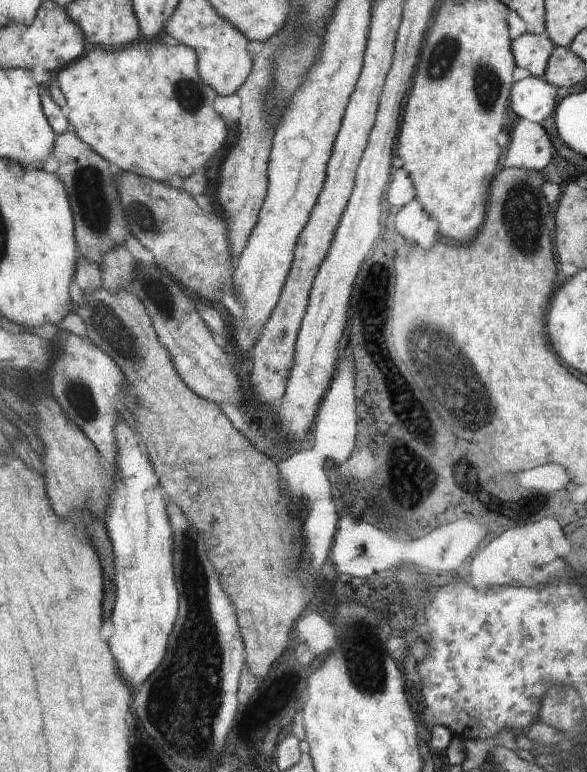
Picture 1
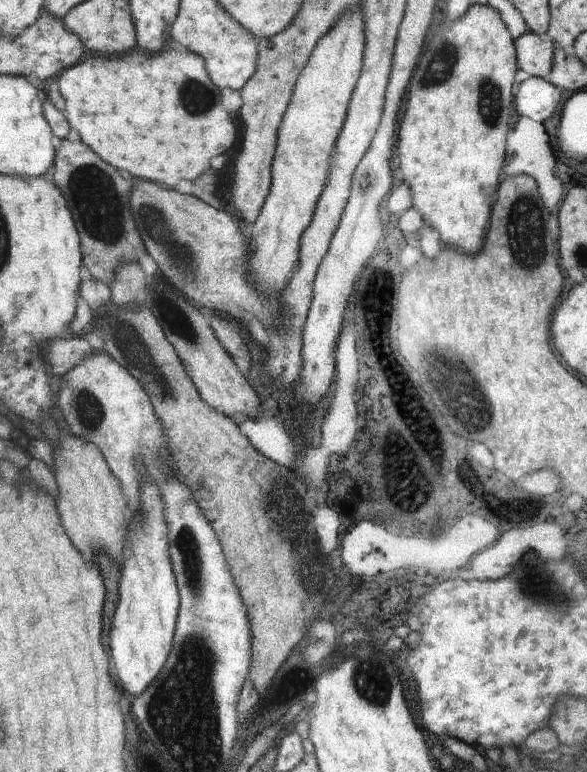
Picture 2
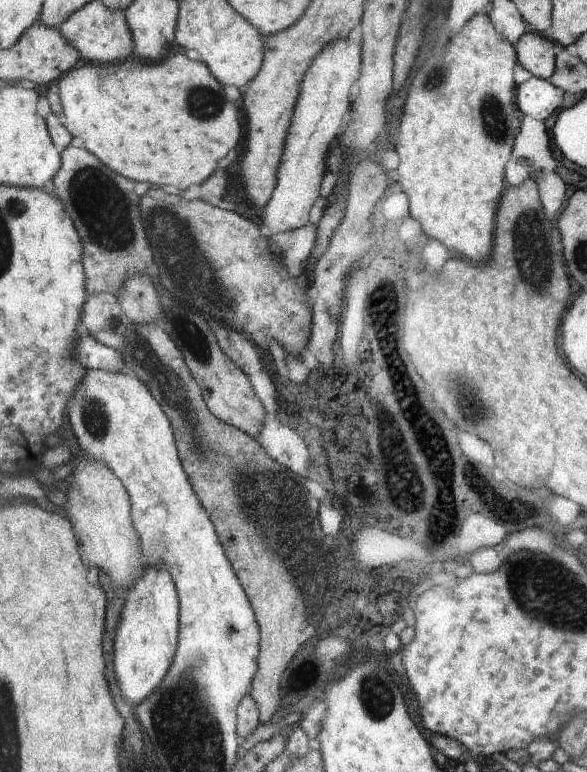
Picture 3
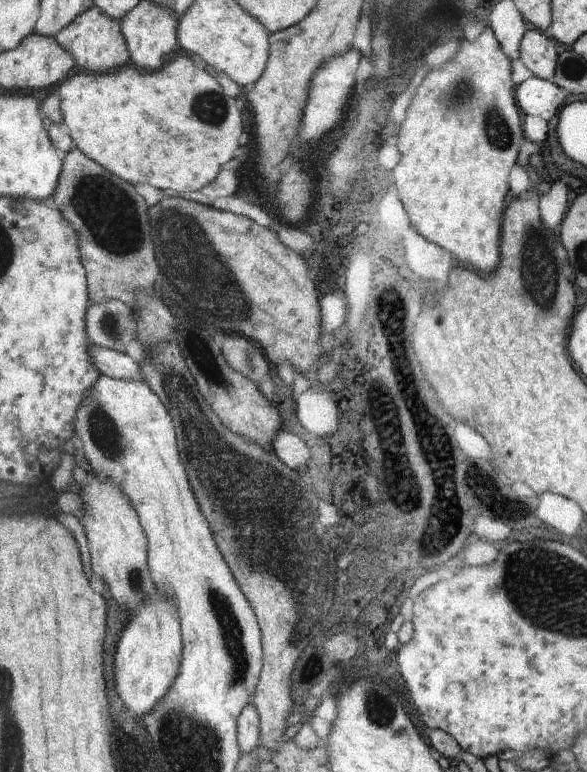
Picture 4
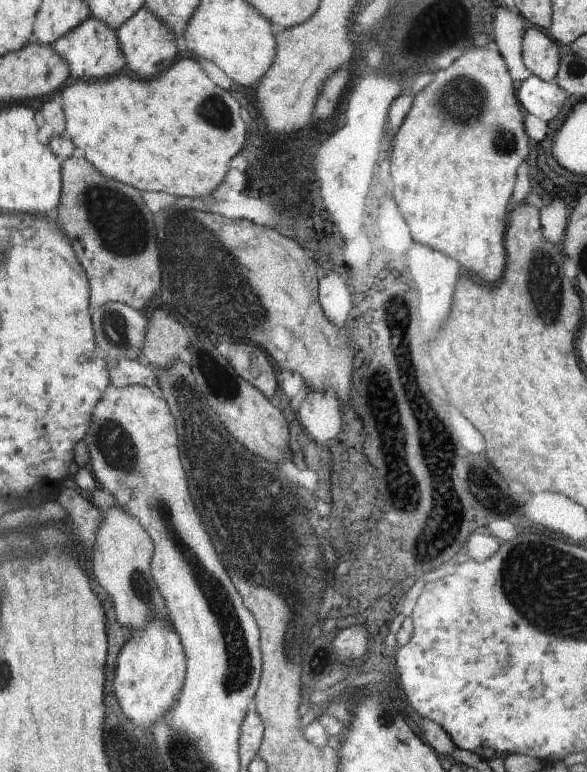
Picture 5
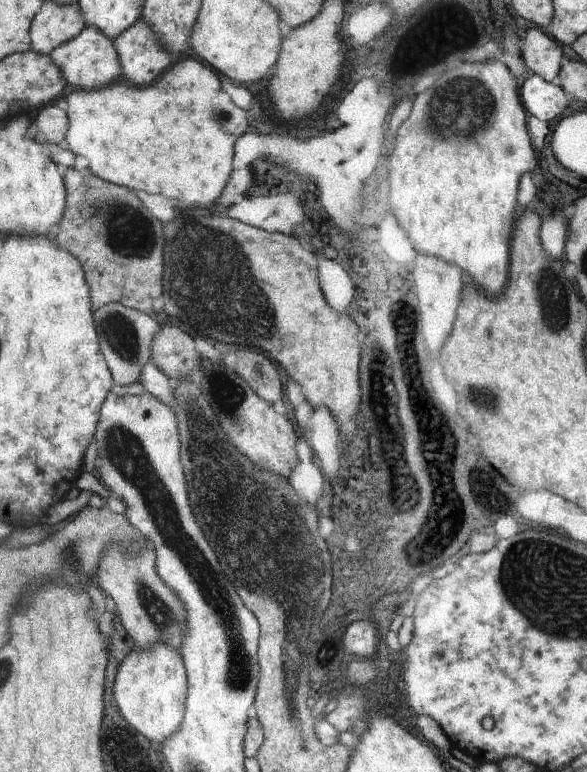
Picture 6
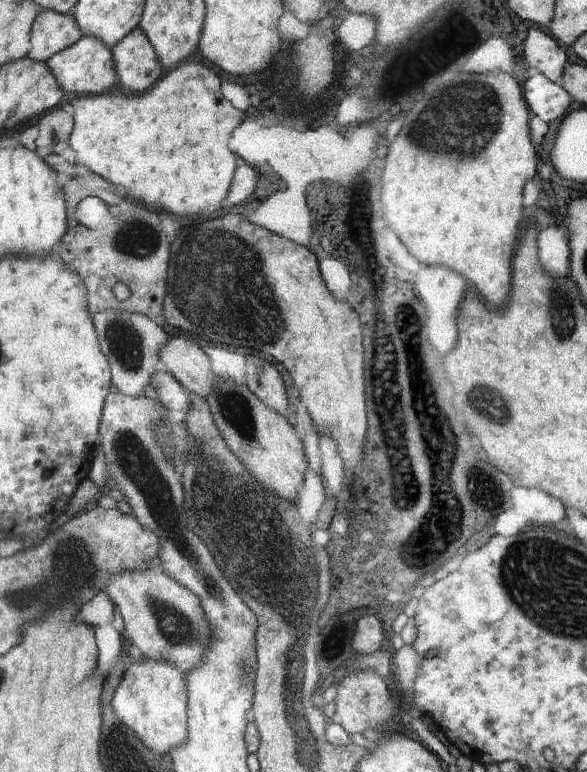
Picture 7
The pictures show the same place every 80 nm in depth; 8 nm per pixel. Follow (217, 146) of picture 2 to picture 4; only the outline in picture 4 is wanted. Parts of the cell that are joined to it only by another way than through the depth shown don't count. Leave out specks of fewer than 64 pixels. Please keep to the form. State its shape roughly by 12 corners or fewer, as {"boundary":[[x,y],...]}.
{"boundary":[[178,56],[78,70],[58,92],[80,149],[118,178],[204,188],[244,132]]}

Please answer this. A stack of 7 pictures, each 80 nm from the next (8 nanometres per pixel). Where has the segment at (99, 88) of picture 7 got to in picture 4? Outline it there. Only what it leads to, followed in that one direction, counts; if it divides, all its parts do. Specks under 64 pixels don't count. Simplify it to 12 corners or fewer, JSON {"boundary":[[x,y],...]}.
{"boundary":[[96,5],[60,33],[79,70],[102,74],[130,58],[121,21]]}

